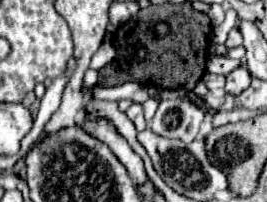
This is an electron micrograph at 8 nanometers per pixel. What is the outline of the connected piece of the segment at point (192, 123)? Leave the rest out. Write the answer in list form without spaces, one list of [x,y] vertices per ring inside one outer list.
[[[161,100],[149,128],[163,138],[177,138],[183,142],[193,142],[199,126],[203,122],[203,112],[189,100]]]

